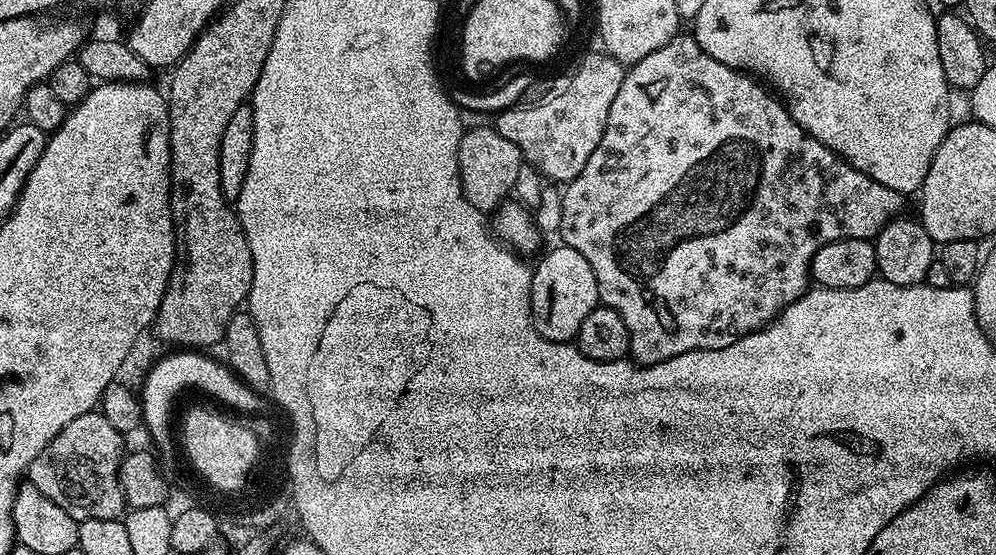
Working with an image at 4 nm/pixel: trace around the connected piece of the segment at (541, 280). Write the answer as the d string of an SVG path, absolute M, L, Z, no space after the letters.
M552 248L532 268L532 320L542 338L559 344L575 341L590 310L600 304L594 270L582 254L573 248Z

